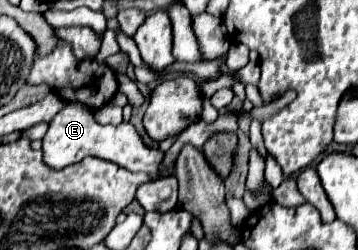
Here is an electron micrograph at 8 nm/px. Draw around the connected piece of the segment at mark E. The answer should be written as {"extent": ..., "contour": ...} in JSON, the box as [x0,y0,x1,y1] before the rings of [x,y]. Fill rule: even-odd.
{"extent":[43,102,165,180],"contour":[[[73,102],[73,104],[67,104],[49,122],[49,130],[43,138],[43,156],[45,156],[45,162],[55,170],[75,164],[83,160],[85,156],[95,156],[95,158],[113,162],[117,166],[123,166],[131,172],[149,174],[149,178],[155,180],[163,176],[161,158],[165,156],[165,152],[159,148],[147,146],[131,122],[121,122],[117,126],[113,124],[103,126],[93,118],[91,110],[85,110],[85,106],[79,106],[79,102]]]}

